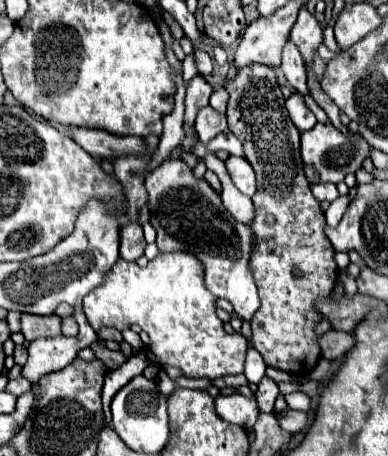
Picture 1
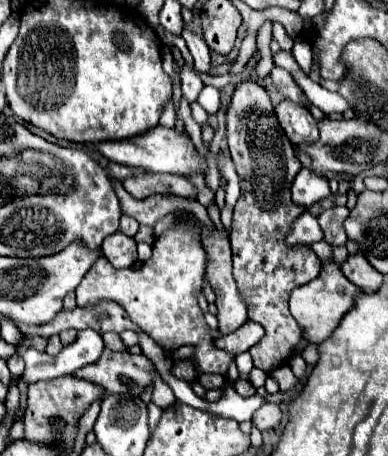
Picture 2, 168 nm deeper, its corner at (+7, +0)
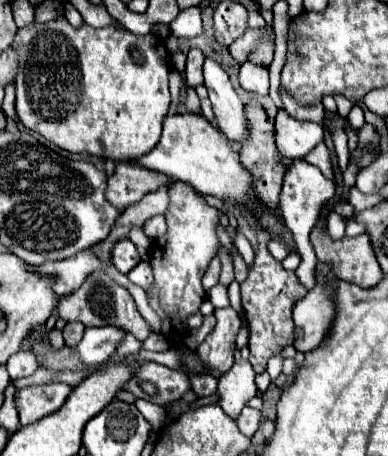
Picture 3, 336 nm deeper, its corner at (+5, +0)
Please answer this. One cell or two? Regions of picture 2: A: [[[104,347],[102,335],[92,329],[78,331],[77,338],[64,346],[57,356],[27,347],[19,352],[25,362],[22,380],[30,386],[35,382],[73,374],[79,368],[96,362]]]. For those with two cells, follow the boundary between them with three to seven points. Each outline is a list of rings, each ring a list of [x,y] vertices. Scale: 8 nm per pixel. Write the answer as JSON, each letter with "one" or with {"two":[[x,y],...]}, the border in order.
{"A":"one"}

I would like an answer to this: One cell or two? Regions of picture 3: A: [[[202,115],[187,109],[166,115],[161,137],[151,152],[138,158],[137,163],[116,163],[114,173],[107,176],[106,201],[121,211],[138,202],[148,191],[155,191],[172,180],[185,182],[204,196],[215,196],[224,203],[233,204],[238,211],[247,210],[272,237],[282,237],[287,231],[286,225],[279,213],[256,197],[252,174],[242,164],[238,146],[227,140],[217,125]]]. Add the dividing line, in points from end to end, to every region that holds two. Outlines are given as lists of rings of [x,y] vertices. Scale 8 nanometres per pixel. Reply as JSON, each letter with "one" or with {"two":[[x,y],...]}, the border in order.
{"A":{"two":[[136,163],[164,173],[172,179]]}}

